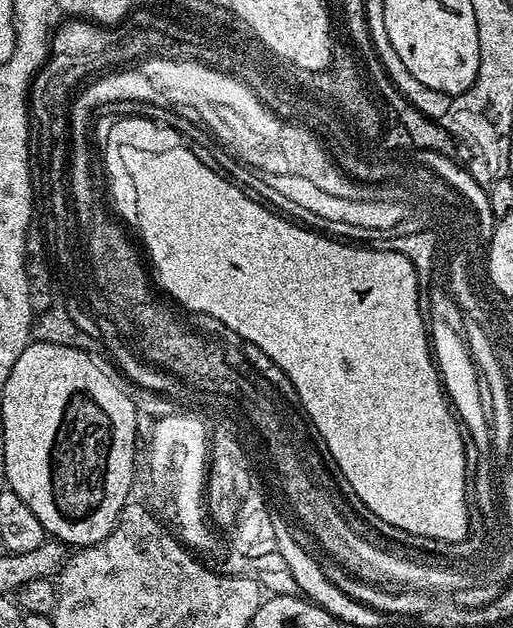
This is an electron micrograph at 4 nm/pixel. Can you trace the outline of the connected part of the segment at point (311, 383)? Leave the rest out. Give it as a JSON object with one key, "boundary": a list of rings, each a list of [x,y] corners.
{"boundary":[[[175,140],[172,146],[161,147],[160,150],[146,150],[145,147],[134,146],[131,142],[123,142],[119,146],[119,162],[127,173],[126,181],[132,184],[133,216],[139,221],[139,234],[143,237],[143,246],[147,249],[152,264],[155,265],[155,274],[159,277],[160,284],[185,309],[208,314],[209,317],[216,318],[221,325],[228,326],[233,333],[240,334],[243,342],[257,344],[268,363],[279,366],[281,372],[285,372],[285,376],[293,380],[302,413],[312,423],[319,422],[317,434],[322,445],[335,450],[339,466],[347,470],[347,478],[355,482],[355,490],[359,490],[359,494],[367,498],[371,510],[379,510],[383,518],[391,518],[391,522],[399,522],[399,526],[407,526],[407,530],[419,530],[419,534],[435,534],[435,539],[445,544],[459,541],[462,543],[469,534],[469,503],[463,499],[463,486],[469,481],[469,454],[467,460],[467,454],[463,451],[464,431],[449,405],[448,396],[440,381],[440,373],[433,361],[429,330],[426,325],[423,327],[423,314],[419,311],[420,278],[410,259],[395,250],[364,250],[362,245],[337,244],[333,240],[325,240],[325,236],[313,236],[313,232],[305,232],[305,228],[293,228],[293,224],[277,220],[273,212],[249,200],[249,196],[241,196],[241,192],[237,192],[237,188],[233,188],[229,180],[221,180],[219,171],[208,165],[204,159],[203,163],[187,146],[190,145],[179,140]]]}

